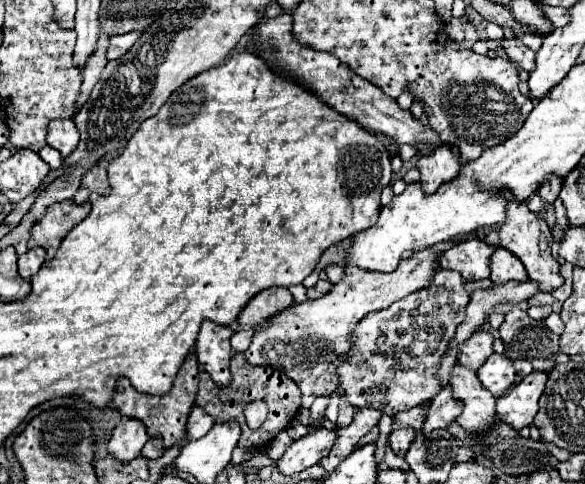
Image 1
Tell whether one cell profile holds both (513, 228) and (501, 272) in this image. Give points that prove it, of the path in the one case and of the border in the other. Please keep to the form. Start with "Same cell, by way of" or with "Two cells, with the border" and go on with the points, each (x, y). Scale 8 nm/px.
Two cells, with the border (495, 248), (507, 249), (507, 252), (513, 253), (516, 257), (518, 257), (518, 259), (524, 264), (524, 267), (526, 268), (528, 278)

